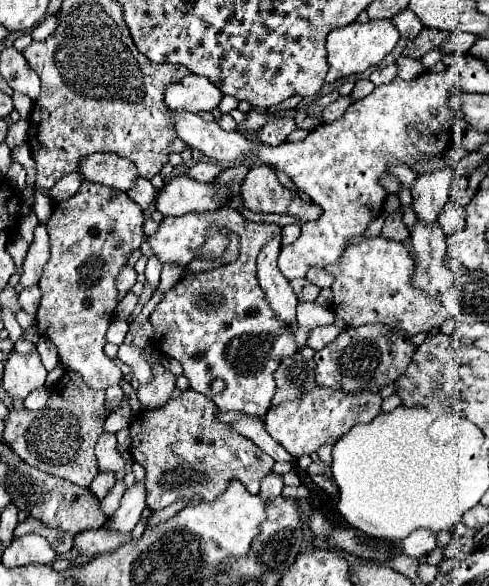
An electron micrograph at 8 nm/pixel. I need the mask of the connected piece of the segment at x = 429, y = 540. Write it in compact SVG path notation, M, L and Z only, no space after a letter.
M417 529L413 531L403 543L401 543L403 551L409 555L409 557L415 557L415 559L423 559L427 557L433 549L437 549L437 533L431 531L431 529Z

